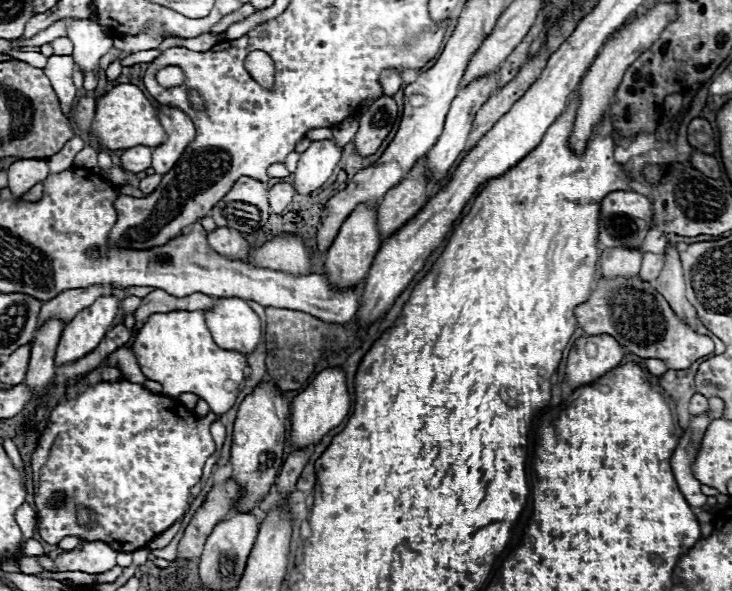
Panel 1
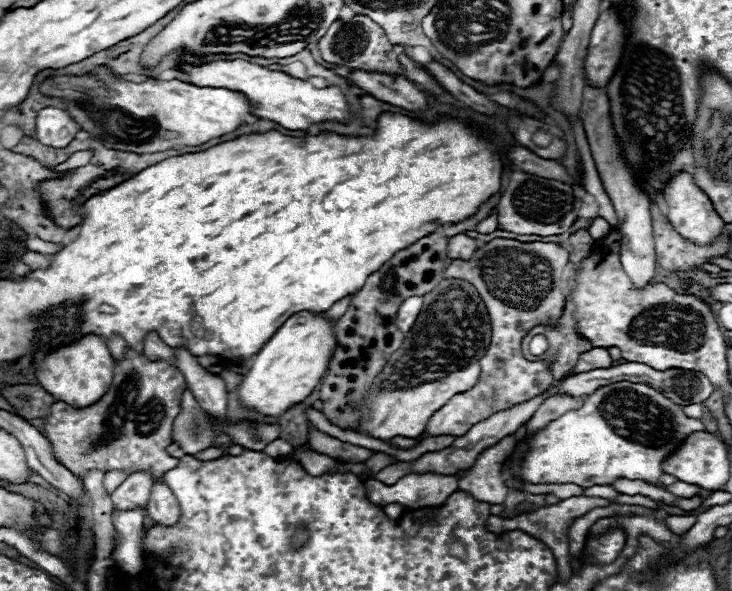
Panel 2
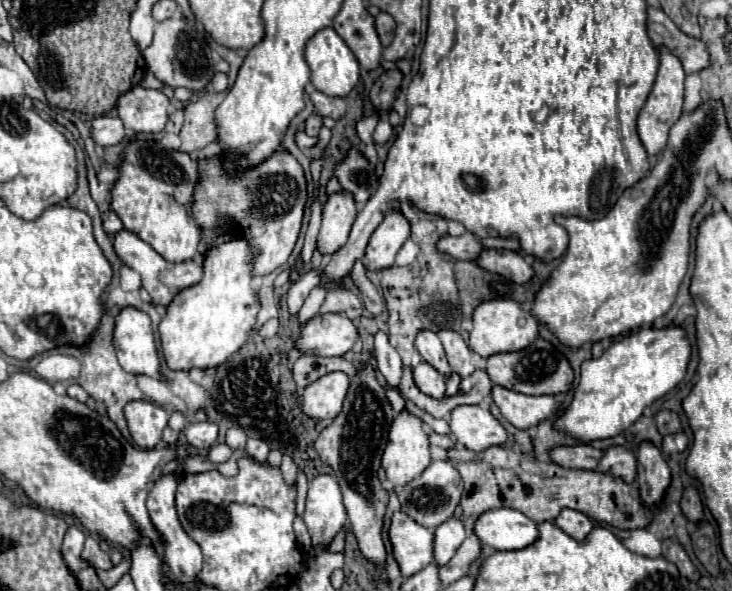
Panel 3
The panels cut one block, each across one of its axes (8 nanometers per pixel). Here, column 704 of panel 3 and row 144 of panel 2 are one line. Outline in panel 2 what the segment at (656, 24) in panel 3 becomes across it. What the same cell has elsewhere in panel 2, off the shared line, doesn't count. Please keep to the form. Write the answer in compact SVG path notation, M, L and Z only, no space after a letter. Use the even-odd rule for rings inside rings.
M42 108L36 118L36 136L42 144L54 146L54 148L64 148L68 146L80 127L68 112L62 112L60 108Z

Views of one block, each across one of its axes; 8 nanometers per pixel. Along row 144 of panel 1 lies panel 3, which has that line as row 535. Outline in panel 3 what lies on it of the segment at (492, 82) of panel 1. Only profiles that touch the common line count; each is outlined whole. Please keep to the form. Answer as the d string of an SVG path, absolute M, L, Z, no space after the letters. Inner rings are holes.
M450 518L444 524L440 524L434 530L434 562L438 566L444 566L454 556L464 538L464 526L460 520Z

